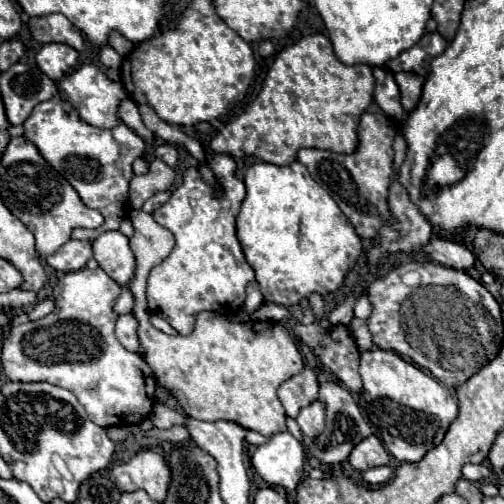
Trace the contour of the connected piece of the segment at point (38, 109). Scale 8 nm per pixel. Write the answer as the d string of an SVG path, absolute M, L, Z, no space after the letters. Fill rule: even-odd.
M56 93L50 101L36 105L32 115L24 121L24 129L24 137L36 143L44 159L48 159L48 163L52 163L52 167L72 183L84 205L100 211L104 217L102 227L74 229L72 239L94 241L102 233L118 229L128 211L128 189L134 177L132 163L134 159L142 157L144 141L124 123L120 123L116 131L102 131L84 123L64 93Z

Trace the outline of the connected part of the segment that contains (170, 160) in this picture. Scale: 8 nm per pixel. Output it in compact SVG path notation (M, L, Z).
M170 143L158 145L158 147L156 147L156 157L158 157L160 161L164 161L166 165L176 167L176 163L178 163L178 149L172 147Z

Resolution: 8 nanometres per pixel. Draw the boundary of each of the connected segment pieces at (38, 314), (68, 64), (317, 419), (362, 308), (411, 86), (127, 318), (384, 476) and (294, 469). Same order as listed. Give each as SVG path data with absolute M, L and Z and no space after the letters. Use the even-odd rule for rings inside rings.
M44 299L44 301L38 301L38 303L28 311L28 319L30 319L30 321L38 321L38 319L46 317L46 315L52 313L52 311L54 311L54 301Z
M48 43L38 51L36 63L50 79L60 81L64 75L76 69L78 53L64 43Z
M314 401L312 405L304 407L296 417L300 431L304 435L304 443L308 447L314 445L314 439L324 431L324 405L320 401Z
M366 295L358 299L354 307L354 316L366 320L372 311L372 306Z
M396 73L394 75L398 87L400 87L400 95L402 95L402 107L404 107L404 113L410 113L420 95L422 95L422 87L424 87L424 77L416 75L416 73Z
M128 313L128 315L120 315L116 321L116 337L120 339L120 343L128 349L128 351L138 351L140 343L138 343L138 319Z
M374 467L374 469L364 471L362 477L364 477L364 481L366 481L368 485L374 485L374 487L376 487L376 485L388 483L388 481L394 477L394 471L392 471L390 467Z
M284 431L254 451L252 465L266 483L292 491L304 477L304 459L300 441Z

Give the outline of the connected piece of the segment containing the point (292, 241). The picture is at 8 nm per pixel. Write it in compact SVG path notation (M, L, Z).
M294 161L292 165L278 167L270 163L254 163L244 177L246 199L242 201L240 215L236 219L238 239L244 255L256 273L256 281L264 295L264 303L276 303L284 307L298 305L310 293L328 295L342 287L346 273L356 265L362 253L362 239L340 211L336 201L310 177L308 169Z

